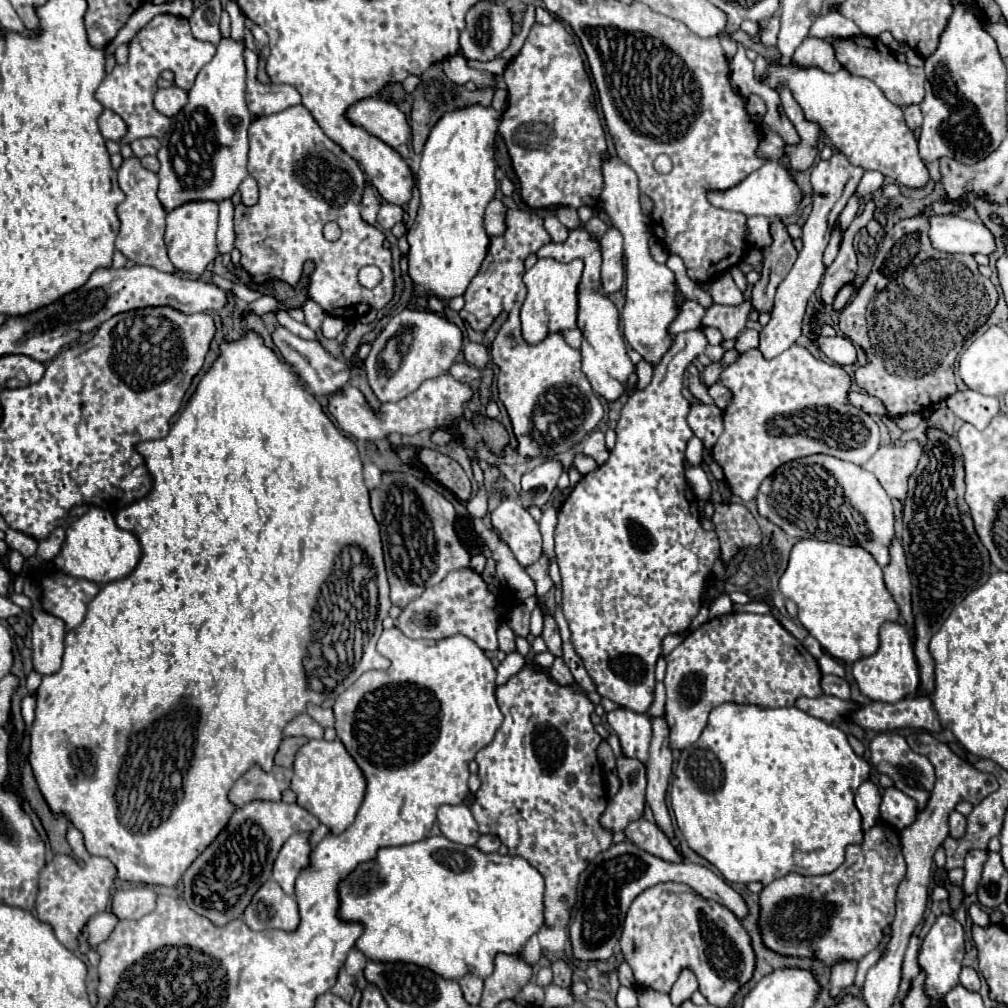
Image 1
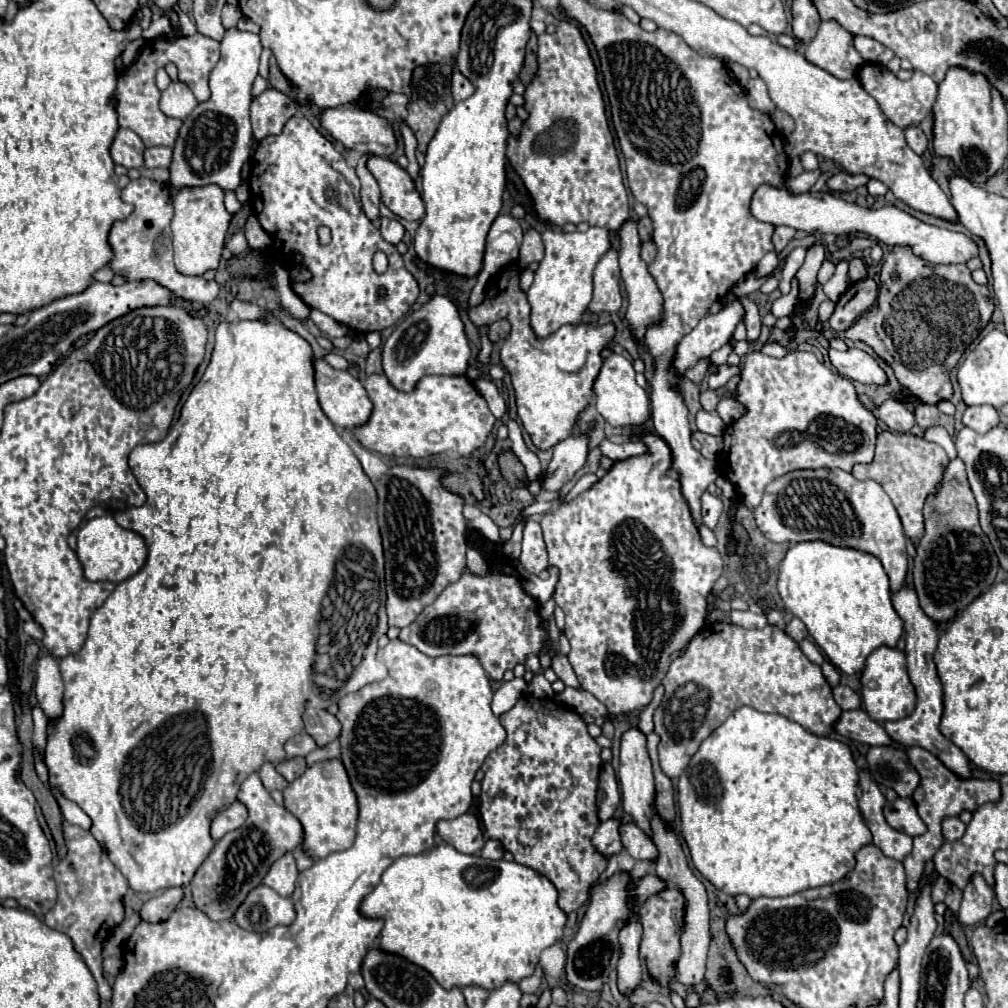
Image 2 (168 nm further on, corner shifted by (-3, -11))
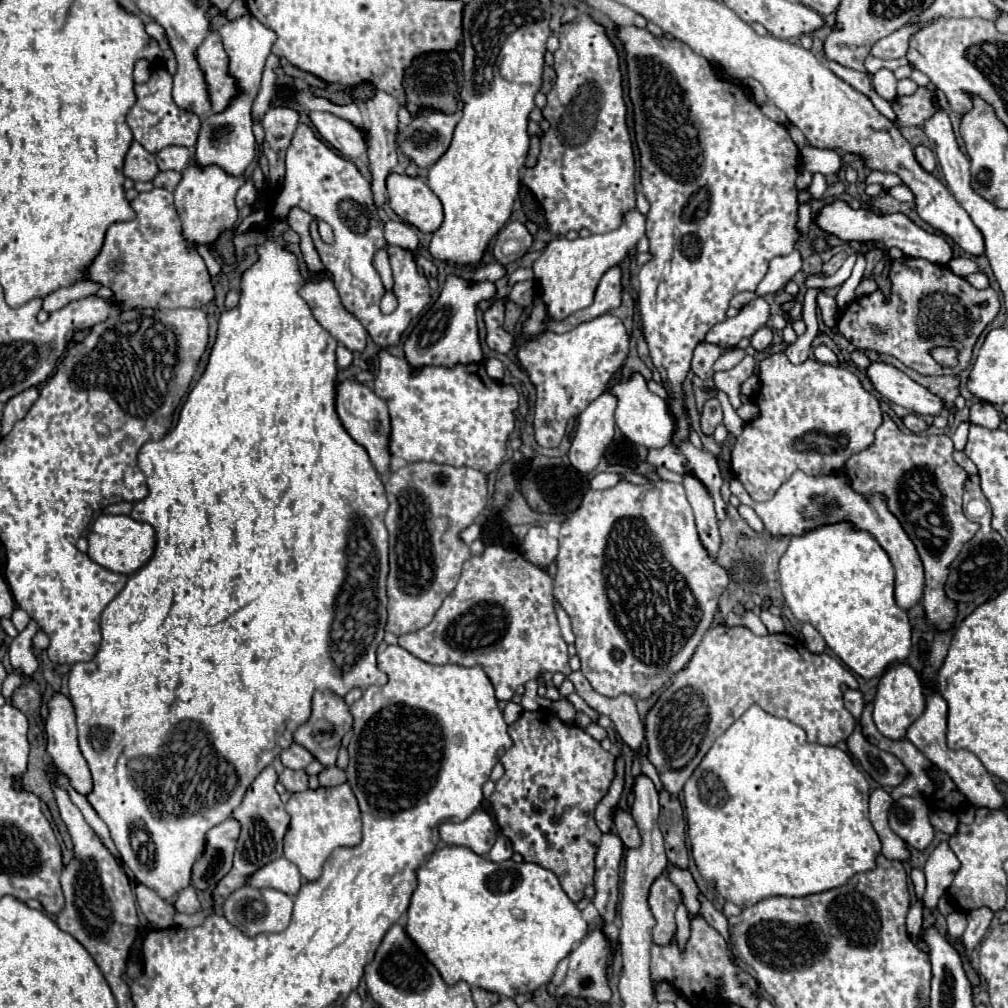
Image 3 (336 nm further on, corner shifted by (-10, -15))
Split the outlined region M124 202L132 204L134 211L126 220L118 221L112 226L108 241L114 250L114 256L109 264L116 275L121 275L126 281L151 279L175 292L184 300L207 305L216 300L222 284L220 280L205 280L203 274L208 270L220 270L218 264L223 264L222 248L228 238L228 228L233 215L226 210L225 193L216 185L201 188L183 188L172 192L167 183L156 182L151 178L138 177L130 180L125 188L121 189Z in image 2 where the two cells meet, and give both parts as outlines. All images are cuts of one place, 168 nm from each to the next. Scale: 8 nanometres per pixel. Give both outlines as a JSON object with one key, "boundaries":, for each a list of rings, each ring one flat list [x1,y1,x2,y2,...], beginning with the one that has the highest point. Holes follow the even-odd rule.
{"boundaries":[[[138,177,130,180,121,189,124,202,132,204,134,211,126,220,118,221,112,226,108,241,114,250,114,256,109,264,116,275,121,275,126,281,151,279,175,292,184,300,207,305,216,300,222,284,220,280,205,280,204,277,184,276,176,270,173,262,173,244,171,221,174,216,173,192,167,183,156,182,151,178]],[[216,185,201,188,183,188,173,192,174,216,171,221,173,262,176,270,184,276,202,277,208,270,220,270,218,264,223,264,222,248,228,238,228,228,233,215,228,213,225,204,225,193]]]}

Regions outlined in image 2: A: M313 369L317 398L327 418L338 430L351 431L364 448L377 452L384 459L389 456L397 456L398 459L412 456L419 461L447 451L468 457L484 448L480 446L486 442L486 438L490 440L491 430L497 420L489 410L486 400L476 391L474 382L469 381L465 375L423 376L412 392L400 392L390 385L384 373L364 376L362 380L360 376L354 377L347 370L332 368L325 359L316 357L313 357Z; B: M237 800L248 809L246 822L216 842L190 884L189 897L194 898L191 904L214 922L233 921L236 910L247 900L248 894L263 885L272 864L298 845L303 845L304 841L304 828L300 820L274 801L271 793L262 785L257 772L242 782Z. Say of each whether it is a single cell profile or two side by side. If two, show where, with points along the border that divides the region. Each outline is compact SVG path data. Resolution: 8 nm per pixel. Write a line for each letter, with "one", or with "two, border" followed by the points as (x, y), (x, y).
A: two, border (363, 380), (363, 388), (372, 408), (367, 419), (350, 430)
B: one

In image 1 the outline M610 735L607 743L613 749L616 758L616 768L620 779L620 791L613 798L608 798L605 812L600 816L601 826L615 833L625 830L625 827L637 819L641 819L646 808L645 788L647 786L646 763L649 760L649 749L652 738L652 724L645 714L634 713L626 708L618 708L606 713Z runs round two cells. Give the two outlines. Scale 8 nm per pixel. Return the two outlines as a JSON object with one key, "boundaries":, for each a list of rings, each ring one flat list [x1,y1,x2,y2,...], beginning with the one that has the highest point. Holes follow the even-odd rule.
{"boundaries":[[[618,708,606,713,609,730,617,734,621,752,646,764,652,738,652,724,645,714]],[[611,731,606,740,616,758,620,791,613,798,608,798,608,805,600,816,600,822,601,826,615,834,624,831,631,821,642,818,646,808,647,768,638,759,624,756,615,732]]]}

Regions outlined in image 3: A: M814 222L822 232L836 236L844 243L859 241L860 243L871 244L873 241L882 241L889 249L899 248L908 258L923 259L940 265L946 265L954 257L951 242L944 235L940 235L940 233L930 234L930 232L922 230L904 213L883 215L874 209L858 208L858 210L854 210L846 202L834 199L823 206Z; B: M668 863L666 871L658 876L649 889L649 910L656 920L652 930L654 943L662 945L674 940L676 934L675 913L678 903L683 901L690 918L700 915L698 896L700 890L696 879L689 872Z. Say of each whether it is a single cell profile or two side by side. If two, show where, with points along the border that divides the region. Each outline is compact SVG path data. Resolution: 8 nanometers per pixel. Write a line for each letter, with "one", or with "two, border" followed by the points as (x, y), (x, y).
A: one
B: two, border (666, 872), (668, 879), (679, 890), (682, 900)

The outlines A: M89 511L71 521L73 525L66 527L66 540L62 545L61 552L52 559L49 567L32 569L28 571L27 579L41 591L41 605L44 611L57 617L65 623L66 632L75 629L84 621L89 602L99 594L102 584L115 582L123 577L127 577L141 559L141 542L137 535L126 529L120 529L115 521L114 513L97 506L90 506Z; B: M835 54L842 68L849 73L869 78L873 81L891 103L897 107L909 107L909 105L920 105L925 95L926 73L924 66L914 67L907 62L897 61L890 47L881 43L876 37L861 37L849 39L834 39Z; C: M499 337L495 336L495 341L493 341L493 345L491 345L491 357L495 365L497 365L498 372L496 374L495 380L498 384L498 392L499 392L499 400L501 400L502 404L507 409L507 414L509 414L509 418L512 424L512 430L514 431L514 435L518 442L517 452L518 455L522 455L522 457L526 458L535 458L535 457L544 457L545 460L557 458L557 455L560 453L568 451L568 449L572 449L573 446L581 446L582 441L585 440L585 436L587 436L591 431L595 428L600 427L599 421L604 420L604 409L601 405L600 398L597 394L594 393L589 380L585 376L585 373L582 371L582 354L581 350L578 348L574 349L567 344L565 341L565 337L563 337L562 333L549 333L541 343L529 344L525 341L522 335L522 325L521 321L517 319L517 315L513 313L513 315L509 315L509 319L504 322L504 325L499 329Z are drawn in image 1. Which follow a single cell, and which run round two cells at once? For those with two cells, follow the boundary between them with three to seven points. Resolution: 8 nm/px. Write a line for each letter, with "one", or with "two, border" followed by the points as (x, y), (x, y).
A: two, border (49, 567), (60, 568), (72, 576), (87, 578), (101, 584)
B: one
C: one

